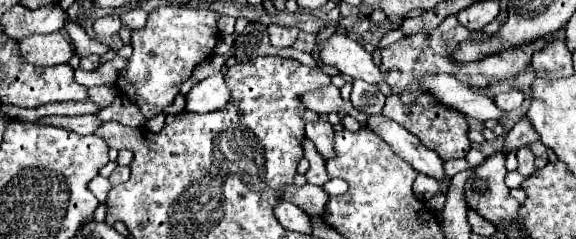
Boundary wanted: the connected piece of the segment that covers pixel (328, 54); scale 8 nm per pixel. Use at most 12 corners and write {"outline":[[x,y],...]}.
{"outline":[[344,33],[320,45],[320,61],[348,79],[380,83],[372,55]]}

